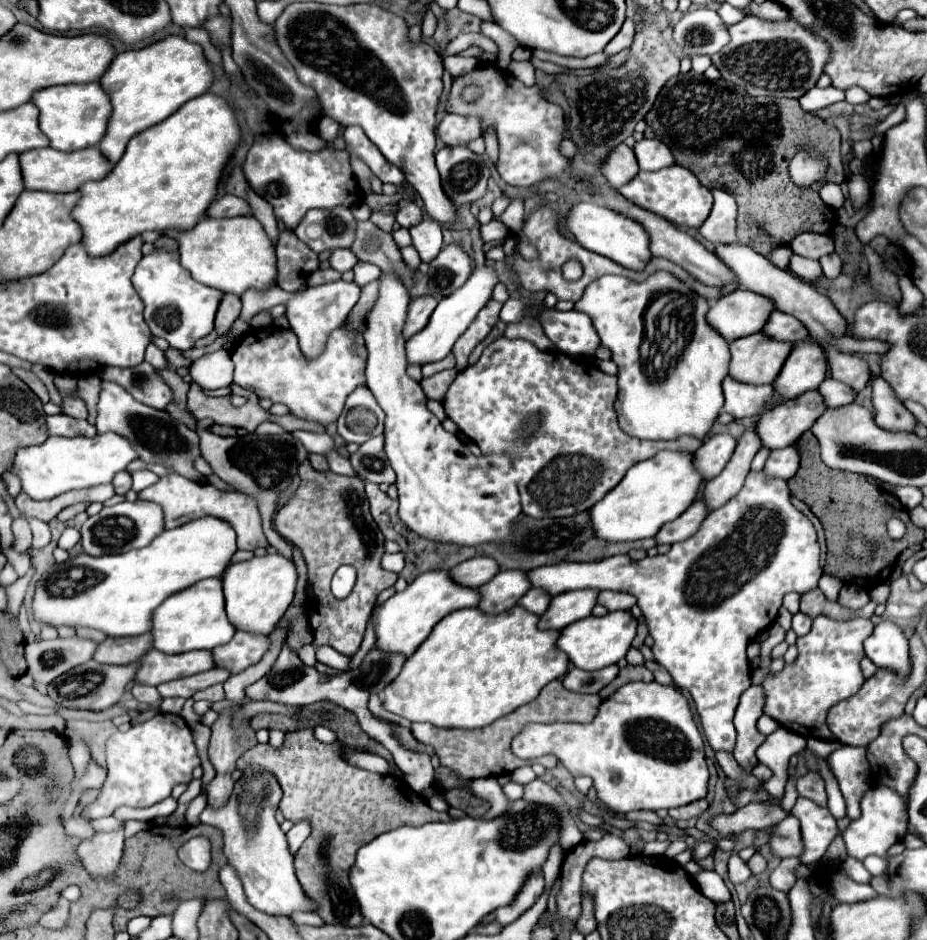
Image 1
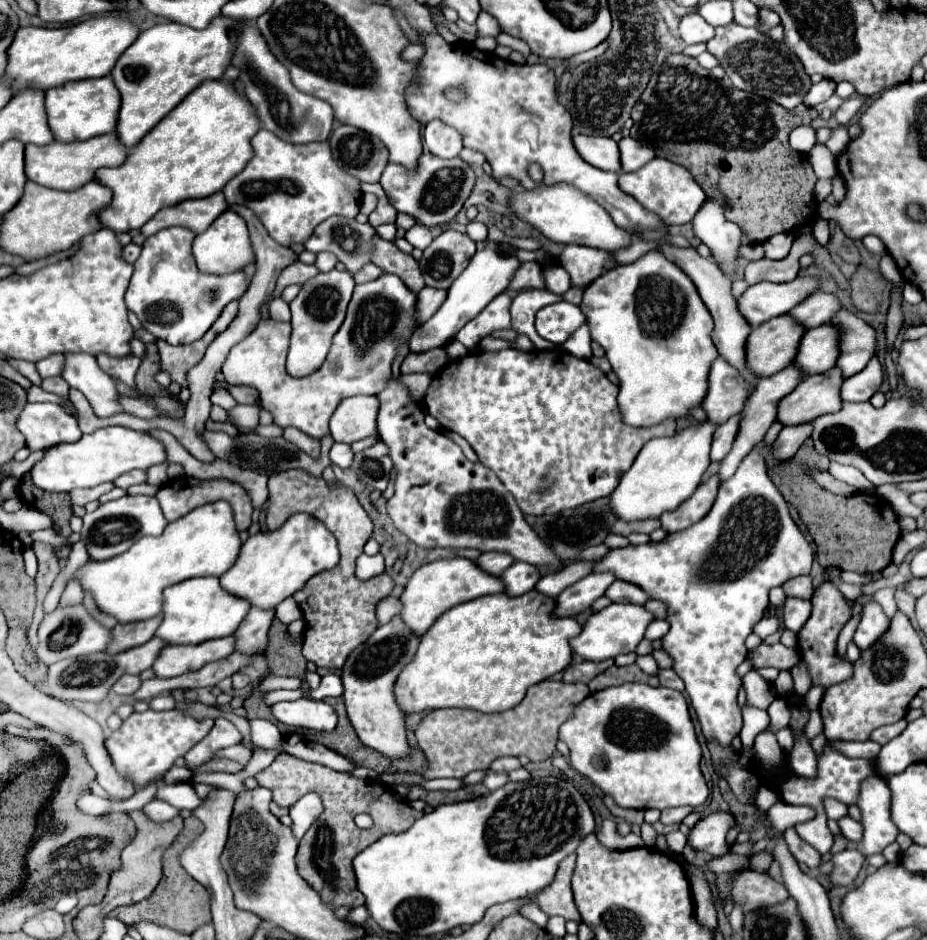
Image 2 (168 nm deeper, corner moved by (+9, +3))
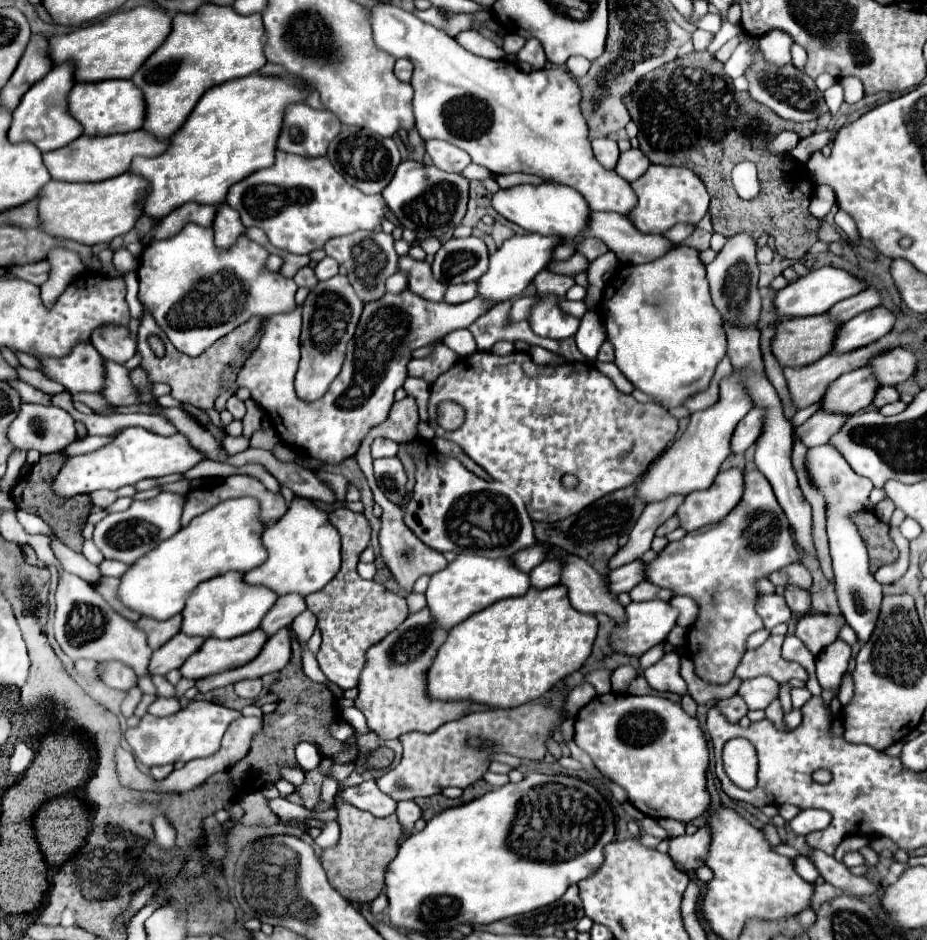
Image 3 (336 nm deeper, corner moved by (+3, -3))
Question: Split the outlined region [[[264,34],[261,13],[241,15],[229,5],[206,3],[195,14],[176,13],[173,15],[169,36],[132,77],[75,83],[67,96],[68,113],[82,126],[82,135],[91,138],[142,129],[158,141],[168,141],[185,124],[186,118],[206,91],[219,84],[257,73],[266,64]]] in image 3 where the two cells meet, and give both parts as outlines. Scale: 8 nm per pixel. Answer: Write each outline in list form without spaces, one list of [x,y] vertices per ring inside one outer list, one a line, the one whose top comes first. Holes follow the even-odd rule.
[[[206,3],[195,14],[173,15],[169,36],[129,78],[144,98],[141,129],[158,141],[168,141],[185,124],[206,91],[257,73],[267,62],[264,34],[261,13],[241,15],[229,5]]]
[[[112,79],[75,83],[67,96],[67,110],[82,126],[82,135],[97,138],[141,129],[145,105],[142,91],[131,80]]]

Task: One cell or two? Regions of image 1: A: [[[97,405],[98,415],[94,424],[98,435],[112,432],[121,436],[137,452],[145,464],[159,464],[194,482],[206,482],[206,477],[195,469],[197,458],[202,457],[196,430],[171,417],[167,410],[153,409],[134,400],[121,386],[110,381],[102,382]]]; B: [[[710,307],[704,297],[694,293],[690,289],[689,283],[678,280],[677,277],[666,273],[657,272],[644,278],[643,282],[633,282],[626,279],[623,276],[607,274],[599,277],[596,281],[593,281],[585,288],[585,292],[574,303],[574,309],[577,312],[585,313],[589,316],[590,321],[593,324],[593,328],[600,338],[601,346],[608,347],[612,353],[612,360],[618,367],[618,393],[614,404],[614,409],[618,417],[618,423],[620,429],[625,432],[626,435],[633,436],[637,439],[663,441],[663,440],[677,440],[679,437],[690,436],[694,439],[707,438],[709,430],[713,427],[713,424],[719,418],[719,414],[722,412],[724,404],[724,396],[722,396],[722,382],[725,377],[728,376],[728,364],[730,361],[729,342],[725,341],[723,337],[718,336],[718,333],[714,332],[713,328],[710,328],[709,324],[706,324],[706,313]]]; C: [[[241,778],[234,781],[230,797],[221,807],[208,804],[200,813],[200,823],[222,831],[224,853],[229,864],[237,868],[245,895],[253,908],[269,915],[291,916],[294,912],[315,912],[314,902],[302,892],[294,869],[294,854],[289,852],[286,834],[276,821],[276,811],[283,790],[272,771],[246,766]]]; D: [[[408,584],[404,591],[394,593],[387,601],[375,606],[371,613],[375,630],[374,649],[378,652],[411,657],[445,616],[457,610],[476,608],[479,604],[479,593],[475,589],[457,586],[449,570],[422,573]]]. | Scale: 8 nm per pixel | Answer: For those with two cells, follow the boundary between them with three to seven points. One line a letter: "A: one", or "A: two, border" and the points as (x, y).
A: one
B: one
C: one
D: one

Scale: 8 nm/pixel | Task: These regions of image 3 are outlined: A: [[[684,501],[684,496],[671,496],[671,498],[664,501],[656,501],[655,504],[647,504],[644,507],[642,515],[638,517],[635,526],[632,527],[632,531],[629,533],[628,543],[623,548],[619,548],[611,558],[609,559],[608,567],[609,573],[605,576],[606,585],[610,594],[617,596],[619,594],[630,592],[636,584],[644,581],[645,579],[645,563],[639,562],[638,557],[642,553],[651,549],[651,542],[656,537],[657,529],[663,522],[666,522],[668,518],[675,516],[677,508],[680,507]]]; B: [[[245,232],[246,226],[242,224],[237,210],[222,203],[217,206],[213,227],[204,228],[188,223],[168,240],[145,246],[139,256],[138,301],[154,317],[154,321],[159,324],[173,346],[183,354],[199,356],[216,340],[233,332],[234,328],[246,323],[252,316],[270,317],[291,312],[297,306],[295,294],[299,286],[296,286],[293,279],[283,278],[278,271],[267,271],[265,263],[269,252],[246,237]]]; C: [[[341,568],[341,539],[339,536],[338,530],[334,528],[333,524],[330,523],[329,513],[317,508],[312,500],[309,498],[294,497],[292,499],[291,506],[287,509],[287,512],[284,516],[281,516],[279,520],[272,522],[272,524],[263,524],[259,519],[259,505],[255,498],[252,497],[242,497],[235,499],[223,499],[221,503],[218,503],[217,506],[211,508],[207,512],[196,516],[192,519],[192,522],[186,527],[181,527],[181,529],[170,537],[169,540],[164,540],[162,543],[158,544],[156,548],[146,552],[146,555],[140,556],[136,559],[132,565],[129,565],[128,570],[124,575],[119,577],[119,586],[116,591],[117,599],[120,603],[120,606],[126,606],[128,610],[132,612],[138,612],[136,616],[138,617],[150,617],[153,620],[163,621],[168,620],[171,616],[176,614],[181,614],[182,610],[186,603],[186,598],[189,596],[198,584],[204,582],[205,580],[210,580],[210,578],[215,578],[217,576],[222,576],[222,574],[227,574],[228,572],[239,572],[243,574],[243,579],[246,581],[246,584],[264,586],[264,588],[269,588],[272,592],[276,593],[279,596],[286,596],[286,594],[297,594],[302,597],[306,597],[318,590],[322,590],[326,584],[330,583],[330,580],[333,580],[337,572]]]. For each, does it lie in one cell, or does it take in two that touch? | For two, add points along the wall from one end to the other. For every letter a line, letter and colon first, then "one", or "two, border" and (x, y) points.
A: two, border (636, 559), (622, 565), (609, 571)
B: two, border (213, 227), (213, 243), (221, 249), (229, 248), (242, 234), (244, 235)
C: two, border (266, 524), (260, 534), (266, 558), (261, 564), (254, 566), (243, 574)

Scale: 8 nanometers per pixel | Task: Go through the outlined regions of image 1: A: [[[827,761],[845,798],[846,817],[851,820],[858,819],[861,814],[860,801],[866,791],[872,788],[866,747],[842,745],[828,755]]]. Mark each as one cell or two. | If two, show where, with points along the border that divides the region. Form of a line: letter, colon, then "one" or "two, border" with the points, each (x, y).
A: one

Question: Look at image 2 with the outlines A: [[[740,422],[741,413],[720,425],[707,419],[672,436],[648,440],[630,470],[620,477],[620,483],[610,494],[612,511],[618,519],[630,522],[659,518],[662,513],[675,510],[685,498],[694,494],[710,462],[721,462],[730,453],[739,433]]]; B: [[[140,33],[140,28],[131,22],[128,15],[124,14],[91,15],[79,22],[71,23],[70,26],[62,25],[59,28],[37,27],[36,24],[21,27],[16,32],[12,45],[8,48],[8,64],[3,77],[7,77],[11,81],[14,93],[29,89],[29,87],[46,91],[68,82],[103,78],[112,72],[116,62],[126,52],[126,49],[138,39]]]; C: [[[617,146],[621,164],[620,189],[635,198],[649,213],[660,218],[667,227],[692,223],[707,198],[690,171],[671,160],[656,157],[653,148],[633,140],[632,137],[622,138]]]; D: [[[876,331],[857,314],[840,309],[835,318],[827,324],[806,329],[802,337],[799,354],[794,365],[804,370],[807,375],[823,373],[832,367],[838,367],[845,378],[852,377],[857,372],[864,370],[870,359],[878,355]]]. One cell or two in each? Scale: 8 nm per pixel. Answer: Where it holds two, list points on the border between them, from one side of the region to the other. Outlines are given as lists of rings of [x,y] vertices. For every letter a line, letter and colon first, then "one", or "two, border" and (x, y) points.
A: two, border (719, 425), (712, 434), (709, 452), (711, 460)
B: one
C: two, border (655, 157), (635, 171), (621, 173)
D: two, border (830, 321), (840, 333), (839, 355), (835, 366)

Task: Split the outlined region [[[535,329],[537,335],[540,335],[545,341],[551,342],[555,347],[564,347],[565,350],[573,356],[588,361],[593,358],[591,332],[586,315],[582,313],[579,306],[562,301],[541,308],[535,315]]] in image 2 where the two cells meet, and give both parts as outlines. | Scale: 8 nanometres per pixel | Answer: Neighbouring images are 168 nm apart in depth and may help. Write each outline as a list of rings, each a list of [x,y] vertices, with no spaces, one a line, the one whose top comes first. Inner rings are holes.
[[[562,301],[541,308],[535,315],[537,335],[555,347],[563,347],[580,325],[587,322],[579,306]]]
[[[587,321],[572,333],[572,336],[566,340],[563,347],[573,356],[590,361],[593,358],[591,343],[592,337]]]

